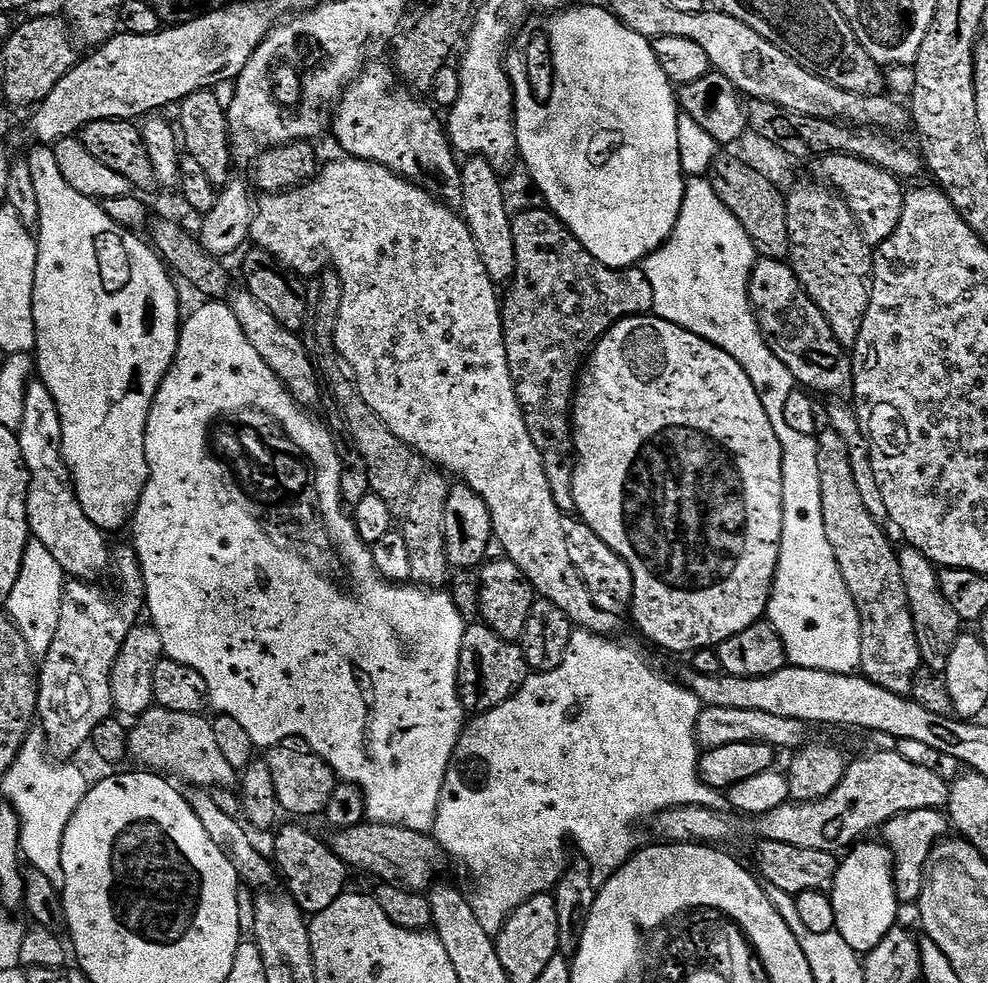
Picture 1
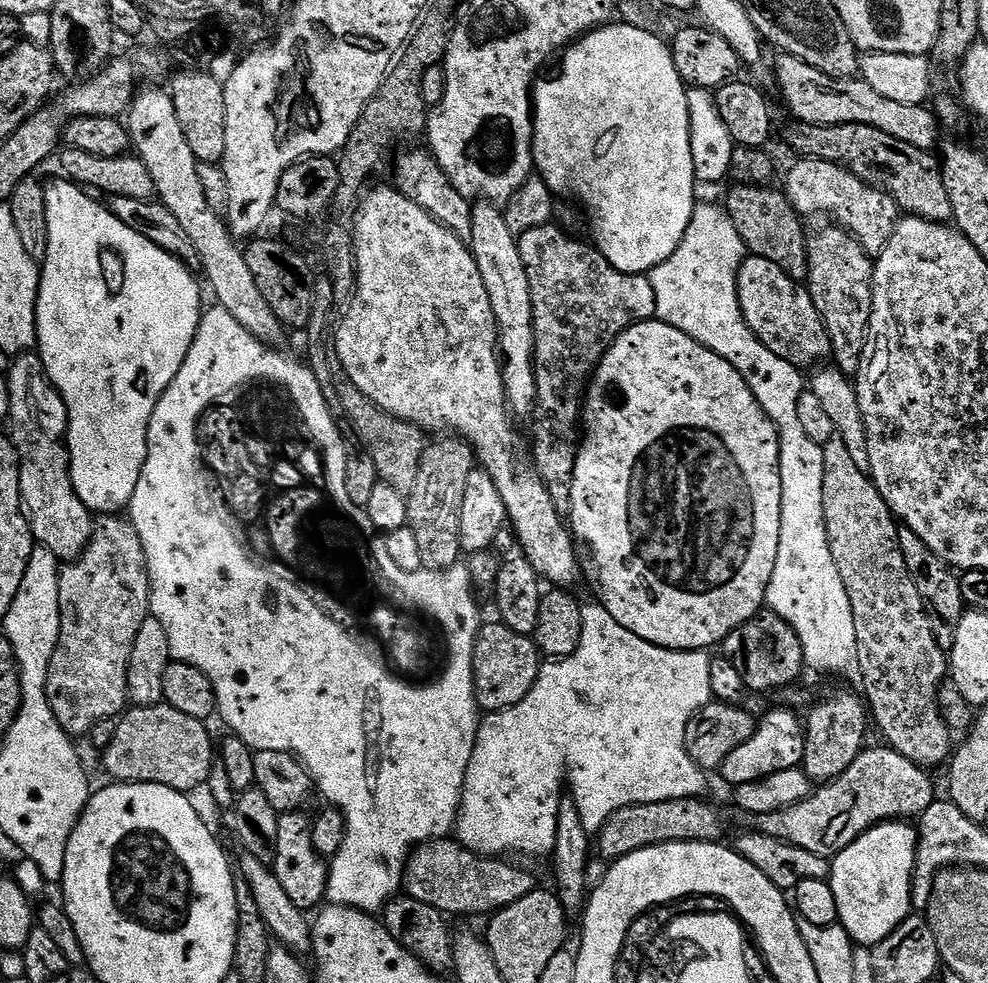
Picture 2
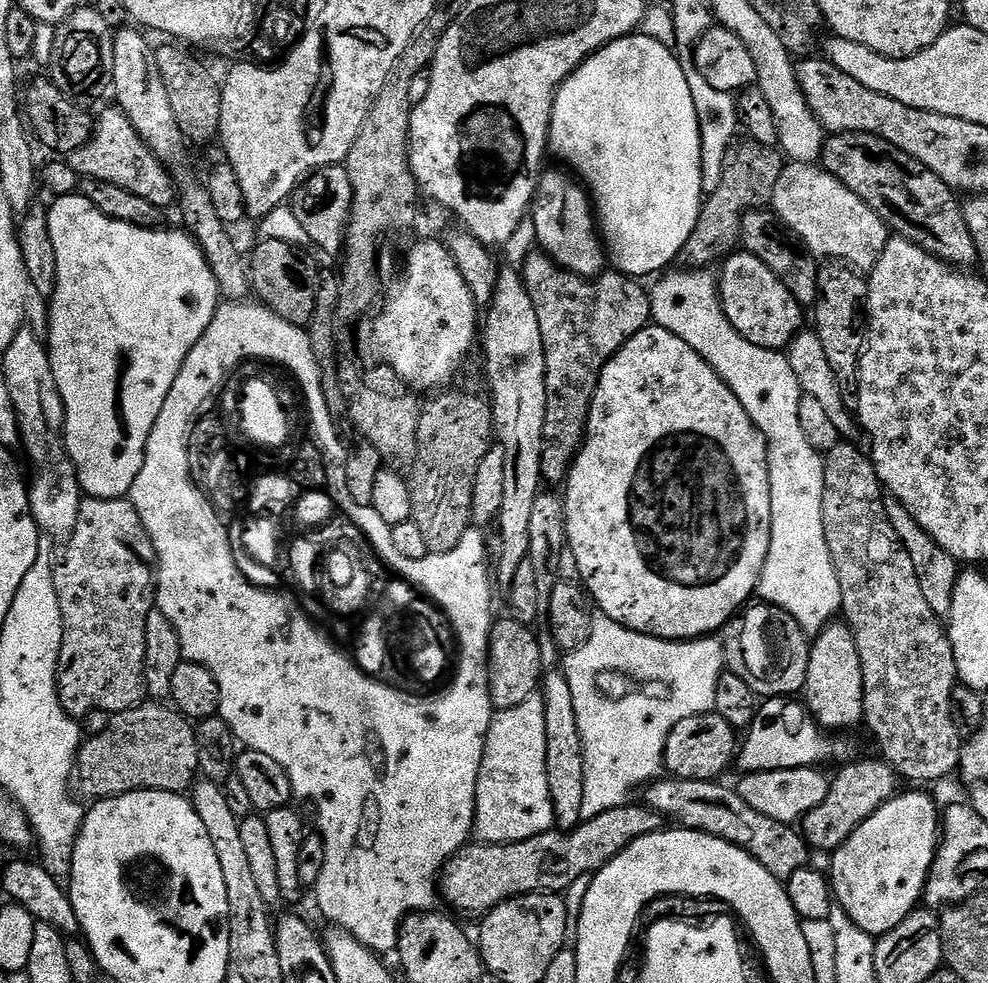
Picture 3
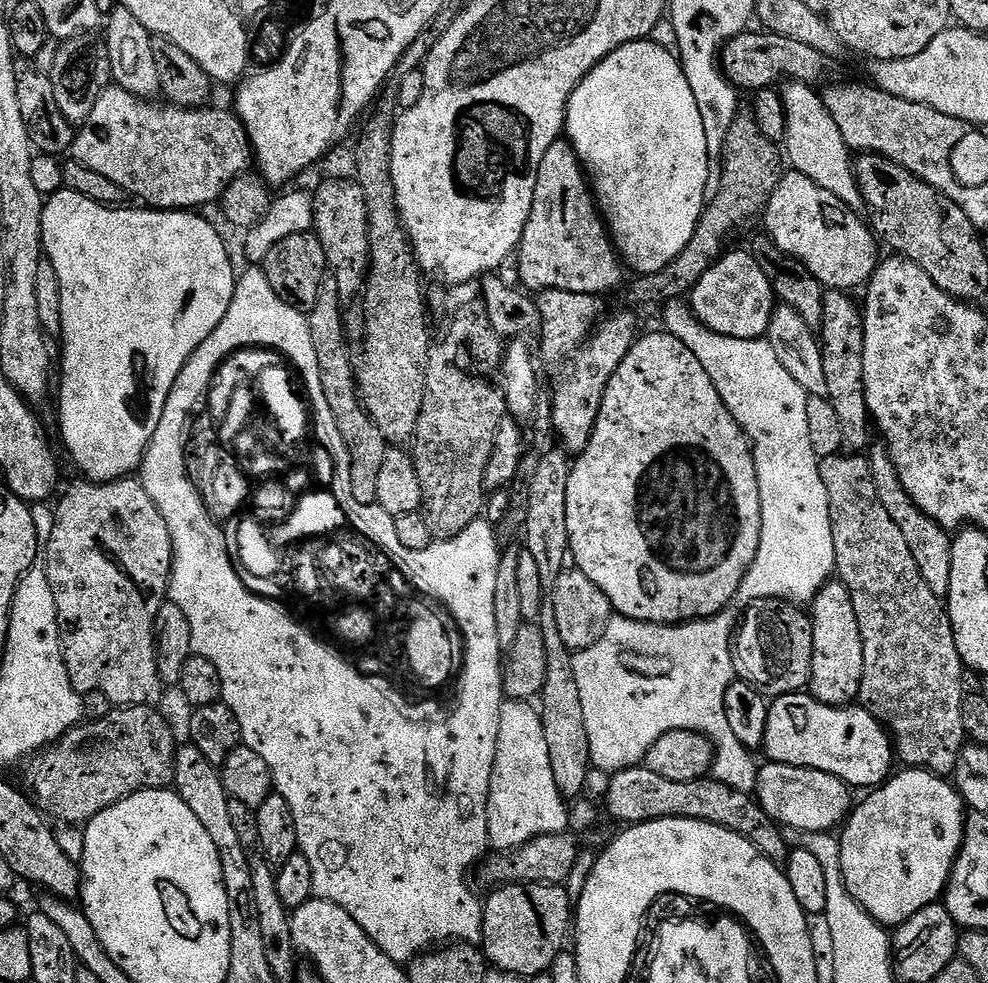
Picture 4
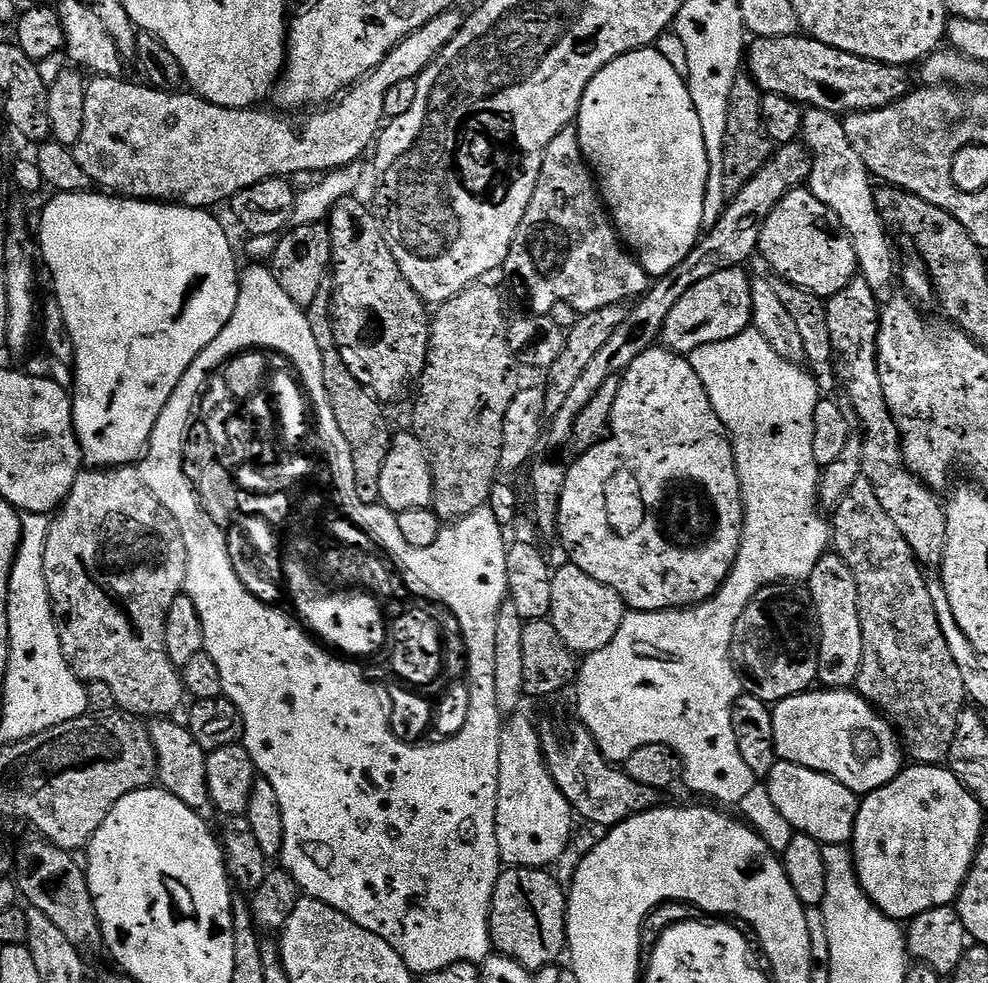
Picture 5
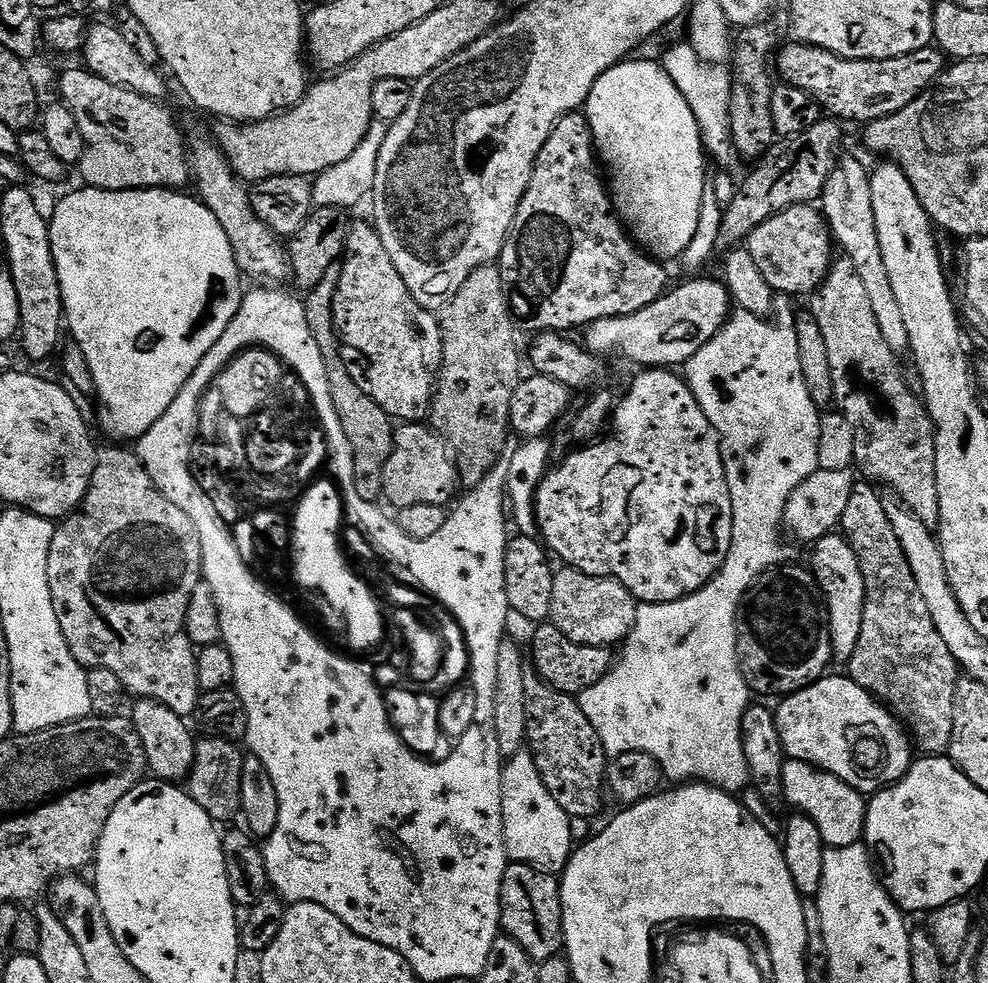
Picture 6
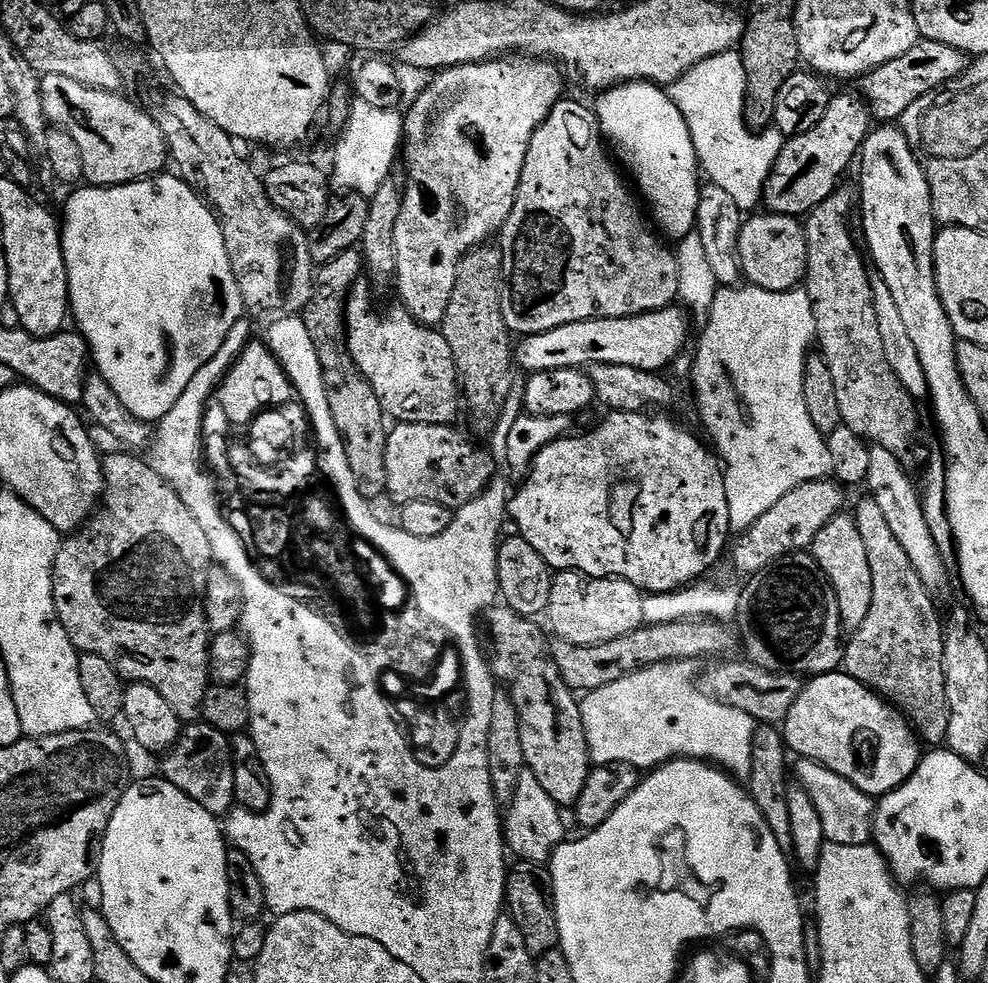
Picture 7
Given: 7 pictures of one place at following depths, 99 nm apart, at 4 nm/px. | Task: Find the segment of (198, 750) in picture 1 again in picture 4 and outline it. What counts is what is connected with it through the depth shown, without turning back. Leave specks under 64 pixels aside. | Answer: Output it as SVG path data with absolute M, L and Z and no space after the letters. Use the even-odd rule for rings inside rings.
M117 707L104 720L93 720L76 725L53 745L39 755L29 772L31 795L45 815L53 821L66 823L66 826L82 826L101 813L102 810L141 792L144 788L168 788L176 769L178 739L172 733L168 720L155 707Z

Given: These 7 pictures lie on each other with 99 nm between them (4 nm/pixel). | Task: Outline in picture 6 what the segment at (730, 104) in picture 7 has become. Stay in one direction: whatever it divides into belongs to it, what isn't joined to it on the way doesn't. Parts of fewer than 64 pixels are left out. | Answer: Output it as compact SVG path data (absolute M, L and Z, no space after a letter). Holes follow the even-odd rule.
M691 43L676 44L662 59L666 74L678 86L682 98L694 110L694 118L700 127L700 136L709 157L716 156L722 167L728 168L737 163L736 149L732 147L732 130L730 128L730 100L732 98L732 73L723 64L711 64L692 49Z

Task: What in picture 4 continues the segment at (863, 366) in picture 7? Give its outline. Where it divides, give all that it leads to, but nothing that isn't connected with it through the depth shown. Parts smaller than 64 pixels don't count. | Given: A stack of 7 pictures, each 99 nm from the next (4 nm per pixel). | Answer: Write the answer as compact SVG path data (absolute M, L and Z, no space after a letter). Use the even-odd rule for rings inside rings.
M873 447L870 452L874 490L878 490L878 498L886 510L886 514L890 514L890 518L894 518L894 526L898 526L898 530L902 530L902 538L906 538L906 546L910 546L910 554L914 554L914 562L918 562L918 570L922 574L926 586L930 586L930 590L934 590L936 596L947 597L950 590L953 537L947 529L938 526L925 512L918 510L918 506L910 498L910 494L906 494L906 490L902 486L902 478L898 478L898 470L888 456L887 447L879 447Z

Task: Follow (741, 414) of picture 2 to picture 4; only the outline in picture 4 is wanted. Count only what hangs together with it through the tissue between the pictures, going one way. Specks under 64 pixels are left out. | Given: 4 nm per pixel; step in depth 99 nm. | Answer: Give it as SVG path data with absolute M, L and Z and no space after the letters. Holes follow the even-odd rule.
M666 330L659 331L652 332L649 336L641 335L637 339L631 350L626 354L626 358L622 358L622 366L618 366L618 370L614 370L614 378L610 378L610 382L606 386L606 394L602 398L602 410L598 414L598 422L594 426L594 434L590 438L586 450L575 457L572 473L570 474L570 482L566 486L566 530L568 531L568 550L571 563L573 560L576 563L573 565L579 572L586 574L586 578L590 578L590 582L594 582L594 586L598 586L598 590L602 590L602 594L606 594L606 598L612 603L612 610L615 615L625 616L631 620L646 622L647 624L686 624L689 620L708 620L712 616L717 616L719 612L725 611L731 605L728 603L732 599L735 601L739 597L742 578L746 578L746 574L754 562L754 554L758 552L761 530L760 495L758 494L758 476L754 470L752 446L749 444L748 437L745 436L744 431L738 426L736 419L730 414L728 407L722 402L722 398L718 394L710 374L706 374L706 370L702 370L702 362L698 362L698 358L694 358L692 351L677 336L671 336Z

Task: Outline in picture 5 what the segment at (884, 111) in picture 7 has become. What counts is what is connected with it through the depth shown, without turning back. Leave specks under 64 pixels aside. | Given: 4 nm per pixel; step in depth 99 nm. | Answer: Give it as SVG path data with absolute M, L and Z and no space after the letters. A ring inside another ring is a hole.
M807 34L782 38L755 37L746 48L746 72L760 87L761 93L782 94L801 106L837 114L869 112L890 106L910 91L909 69L905 65L862 58Z

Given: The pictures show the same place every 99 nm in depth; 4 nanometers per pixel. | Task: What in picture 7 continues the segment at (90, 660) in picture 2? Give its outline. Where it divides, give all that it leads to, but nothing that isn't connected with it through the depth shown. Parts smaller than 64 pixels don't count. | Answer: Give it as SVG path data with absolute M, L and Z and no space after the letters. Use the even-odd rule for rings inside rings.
M125 450L105 455L102 460L104 470L104 491L98 501L98 507L88 517L83 528L65 535L60 541L60 548L54 558L52 567L52 589L54 590L54 606L70 642L76 651L83 654L98 654L114 666L114 670L119 676L123 676L125 681L138 684L149 684L174 706L174 714L178 714L181 722L196 722L201 719L202 698L206 698L206 690L210 687L210 677L208 674L208 646L210 643L210 629L208 619L204 613L204 591L206 590L206 578L208 572L214 567L212 551L210 550L210 538L206 538L206 533L202 531L202 525L198 523L198 518L178 498L178 494L172 489L172 485L165 482L147 459L139 460L139 455Z

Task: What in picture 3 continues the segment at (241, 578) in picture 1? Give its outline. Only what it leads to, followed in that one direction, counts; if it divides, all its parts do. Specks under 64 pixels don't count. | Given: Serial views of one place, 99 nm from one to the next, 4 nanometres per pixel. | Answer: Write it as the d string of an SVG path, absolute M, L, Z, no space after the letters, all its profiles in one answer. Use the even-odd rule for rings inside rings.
M224 302L216 309L214 318L210 326L206 326L206 334L198 338L194 350L186 354L186 362L182 362L182 370L178 370L178 378L174 378L174 386L170 386L170 394L166 394L166 402L162 402L162 414L158 414L158 422L154 422L154 430L146 442L144 451L144 465L134 478L134 486L130 493L132 504L138 510L138 514L144 523L144 529L148 532L148 539L151 547L156 547L156 560L158 571L155 573L157 582L156 589L156 608L166 618L170 618L170 626L178 630L178 642L182 646L182 657L189 664L201 664L206 666L214 674L218 682L220 691L220 710L219 715L230 726L230 730L235 734L237 741L245 749L257 752L258 754L267 754L269 758L274 758L286 770L286 774L292 783L293 797L309 800L316 807L316 824L318 833L325 842L325 866L318 875L318 880L314 887L316 900L320 903L320 912L326 919L330 920L332 925L337 926L343 931L352 933L358 942L362 942L371 952L377 954L395 953L396 943L400 937L400 924L407 918L411 912L427 912L435 909L438 904L438 877L443 873L444 865L463 849L464 845L473 839L476 826L476 791L478 790L478 774L482 770L482 754L486 750L486 734L492 725L494 709L492 699L490 698L490 678L488 677L488 643L492 633L494 615L492 616L492 588L494 589L494 580L490 575L490 565L484 545L485 533L480 530L469 530L462 534L462 542L454 546L454 550L445 552L433 552L426 558L402 558L401 552L394 547L394 542L386 542L384 534L376 534L372 540L376 540L376 548L404 572L404 576L409 576L411 580L416 580L416 584L424 584L448 612L452 612L452 620L456 620L454 627L460 628L458 642L464 643L464 657L458 661L456 668L460 671L460 680L456 680L456 688L448 692L448 696L440 696L440 700L407 700L405 697L399 697L393 692L388 692L387 688L380 688L377 684L368 684L360 672L352 672L308 624L304 624L304 616L296 612L296 604L292 600L284 600L281 596L264 596L264 592L256 592L256 588L248 588L244 580L239 580L238 566L234 566L234 557L228 553L226 536L220 524L216 524L216 516L212 516L212 508L200 500L200 492L188 484L188 472L184 465L184 435L188 433L192 415L196 413L196 408L200 408L200 403L208 397L208 392L220 384L220 376L240 360L240 356L254 356L257 354L267 354L273 356L276 360L284 360L284 364L292 364L304 380L304 388L308 388L308 400L312 400L312 416L316 419L316 433L320 436L320 441L324 444L324 449L328 454L327 468L332 471L332 478L335 484L340 488L346 488L346 466L350 455L349 449L344 449L344 444L340 441L340 436L336 433L337 421L330 414L326 406L326 398L322 394L322 378L320 377L320 367L314 358L312 343L308 337L307 331L299 324L286 322L278 314L274 314L269 308L264 307L259 302Z

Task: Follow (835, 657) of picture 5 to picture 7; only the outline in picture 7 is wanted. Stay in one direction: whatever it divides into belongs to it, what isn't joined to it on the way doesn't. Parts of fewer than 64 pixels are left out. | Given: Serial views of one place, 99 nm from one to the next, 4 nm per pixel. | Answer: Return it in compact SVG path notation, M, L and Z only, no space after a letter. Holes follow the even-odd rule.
M855 515L830 518L830 522L818 530L818 538L814 538L810 551L818 566L822 566L830 586L834 586L841 629L848 634L858 631L862 622L866 622L866 614L870 614L870 602L874 602L874 578L870 575L870 561L866 558L866 545L858 532Z

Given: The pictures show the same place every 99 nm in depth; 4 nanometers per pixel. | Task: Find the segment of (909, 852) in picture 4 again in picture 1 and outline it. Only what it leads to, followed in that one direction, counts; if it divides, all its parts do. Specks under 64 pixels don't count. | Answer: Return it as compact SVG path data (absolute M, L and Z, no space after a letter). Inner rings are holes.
M860 842L855 845L847 853L848 856L845 860L841 859L839 861L836 877L834 878L834 882L832 883L830 889L830 895L832 897L832 905L834 906L834 922L836 923L836 931L839 936L842 938L846 938L846 942L856 951L857 954L867 954L875 950L878 946L878 942L882 942L882 938L886 938L886 934L890 934L890 930L894 927L897 927L898 920L896 920L896 915L902 911L902 905L900 903L900 897L896 894L896 873L894 871L894 861L892 858L892 849L888 847L887 844L883 842L877 842L877 844L864 844L868 842Z

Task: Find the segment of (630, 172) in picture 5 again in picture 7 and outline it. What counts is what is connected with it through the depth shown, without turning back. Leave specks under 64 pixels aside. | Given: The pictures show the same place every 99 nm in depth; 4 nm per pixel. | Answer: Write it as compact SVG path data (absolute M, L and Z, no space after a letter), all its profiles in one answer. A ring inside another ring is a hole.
M646 80L617 84L601 91L599 96L600 101L594 104L594 111L600 121L600 131L605 141L612 143L613 140L617 144L615 155L625 169L628 167L632 171L631 179L634 184L636 179L635 187L638 192L640 187L639 195L642 200L644 195L645 200L643 203L648 203L656 215L655 227L672 242L693 235L698 218L702 173L690 126L686 126L682 110L674 106L671 95L661 85L649 84Z

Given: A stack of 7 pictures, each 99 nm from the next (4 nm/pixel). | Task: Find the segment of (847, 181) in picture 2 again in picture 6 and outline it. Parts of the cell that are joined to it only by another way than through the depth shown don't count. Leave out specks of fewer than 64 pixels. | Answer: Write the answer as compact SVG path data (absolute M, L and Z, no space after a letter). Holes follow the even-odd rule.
M809 204L793 205L774 214L746 241L750 258L758 262L758 270L770 282L773 293L785 292L788 296L804 296L816 291L832 269L834 241L832 230L819 207Z

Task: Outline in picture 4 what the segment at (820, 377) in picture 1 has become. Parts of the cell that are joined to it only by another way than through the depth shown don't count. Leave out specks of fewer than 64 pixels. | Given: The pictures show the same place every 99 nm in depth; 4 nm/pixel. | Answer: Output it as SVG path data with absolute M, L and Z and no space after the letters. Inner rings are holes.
M728 250L694 285L690 307L701 323L726 338L759 340L768 335L772 312L778 307L778 301L755 255L751 251Z

